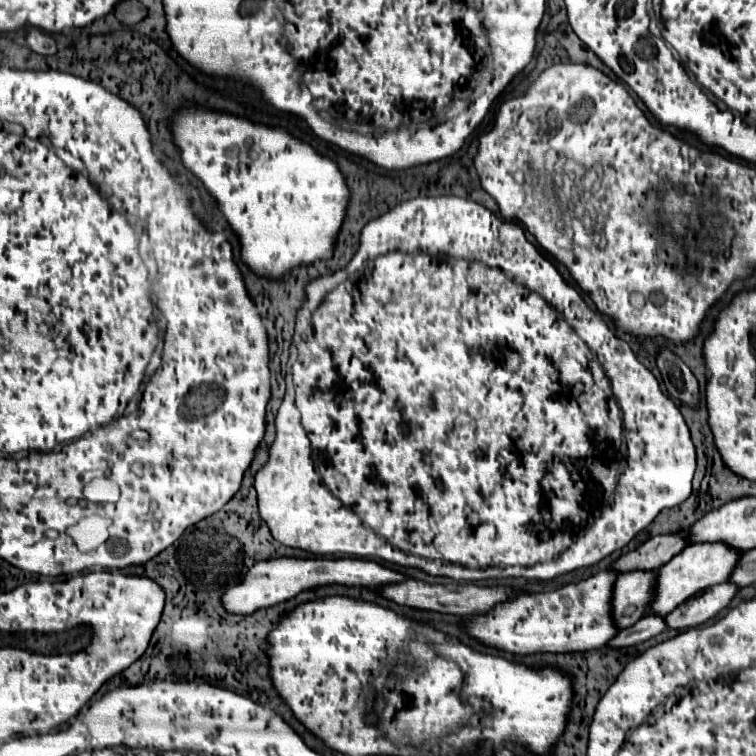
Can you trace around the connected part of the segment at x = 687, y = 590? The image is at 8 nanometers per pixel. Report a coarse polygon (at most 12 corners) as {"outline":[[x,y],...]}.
{"outline":[[688,544],[656,576],[650,612],[666,616],[728,582],[742,550]]}

